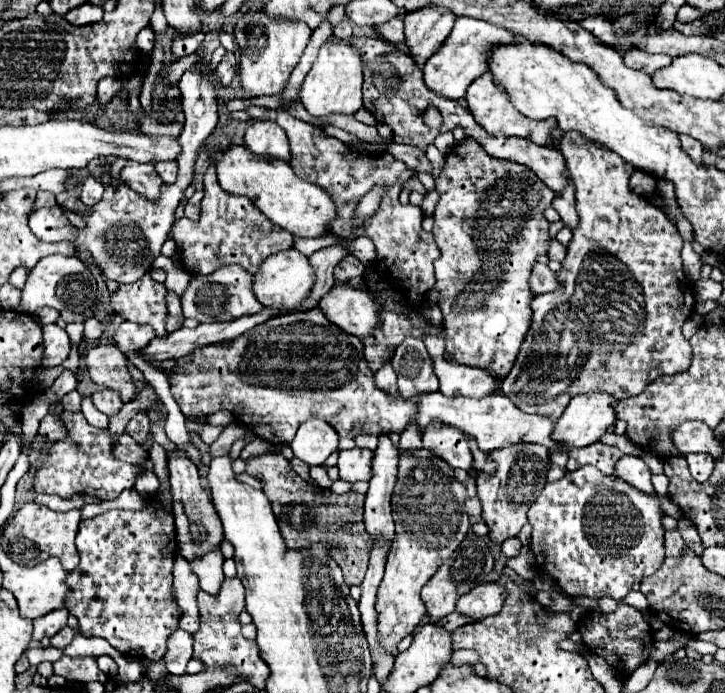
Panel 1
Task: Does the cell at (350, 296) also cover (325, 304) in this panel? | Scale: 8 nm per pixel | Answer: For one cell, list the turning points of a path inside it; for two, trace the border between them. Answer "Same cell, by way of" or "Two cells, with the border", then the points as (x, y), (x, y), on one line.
Same cell, by way of (337, 304)

